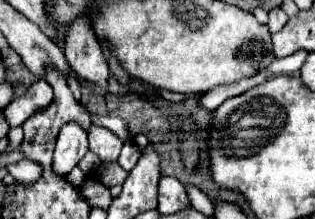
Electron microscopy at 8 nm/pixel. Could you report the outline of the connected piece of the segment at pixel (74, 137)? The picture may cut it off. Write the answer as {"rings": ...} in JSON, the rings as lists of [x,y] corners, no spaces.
{"rings":[[[68,122],[60,130],[60,136],[56,140],[56,148],[54,148],[54,156],[52,156],[52,170],[58,176],[66,176],[86,152],[88,152],[86,132],[78,124]]]}

